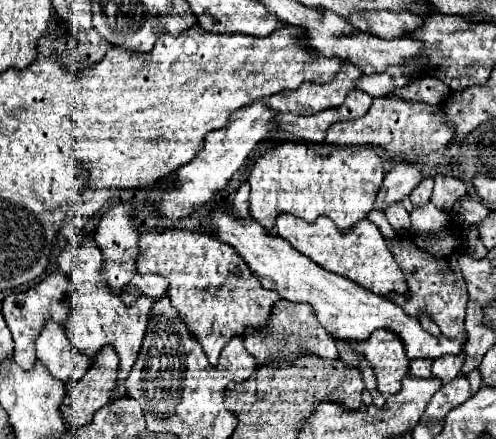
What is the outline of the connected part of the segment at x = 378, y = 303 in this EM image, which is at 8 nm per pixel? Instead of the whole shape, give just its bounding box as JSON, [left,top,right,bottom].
[210,206,466,358]

